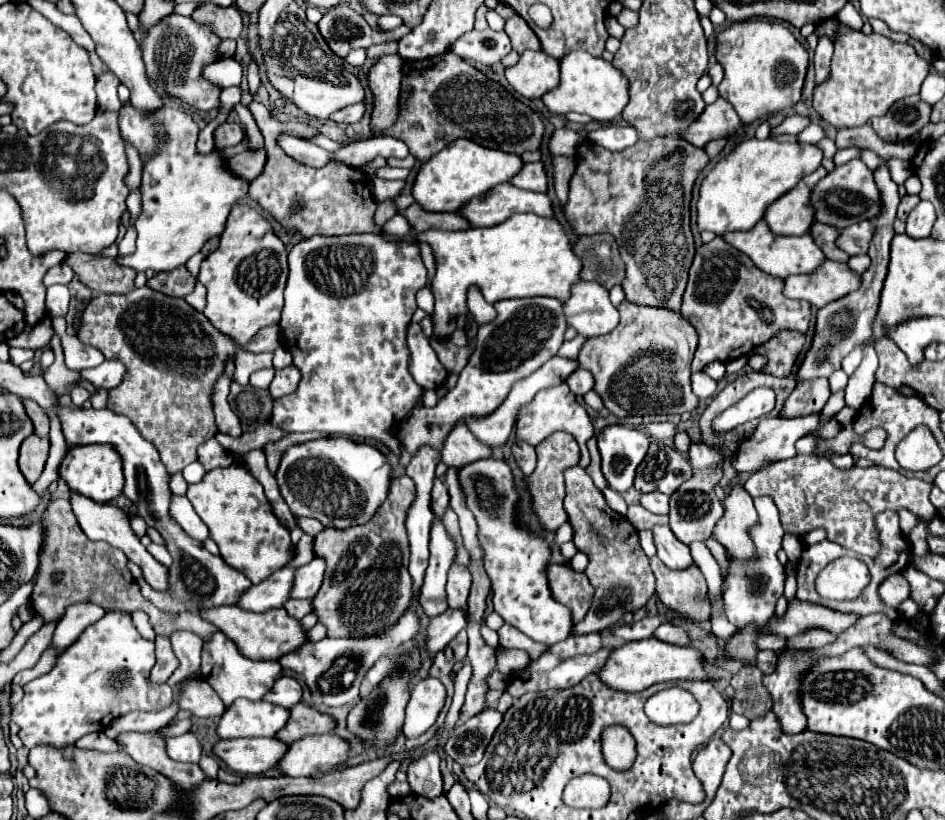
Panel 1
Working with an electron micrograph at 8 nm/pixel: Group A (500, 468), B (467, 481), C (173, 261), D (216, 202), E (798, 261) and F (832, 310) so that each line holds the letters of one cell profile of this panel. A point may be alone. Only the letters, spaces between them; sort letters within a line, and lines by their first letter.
A B
C D
E
F

